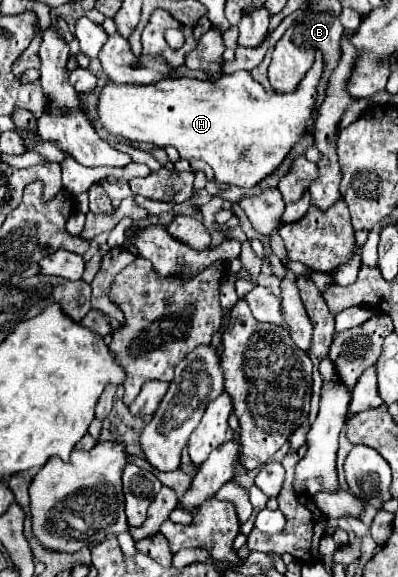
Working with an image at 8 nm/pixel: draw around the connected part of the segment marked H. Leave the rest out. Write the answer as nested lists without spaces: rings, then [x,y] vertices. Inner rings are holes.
[[[316,57],[316,63],[300,81],[300,89],[290,95],[282,93],[266,93],[260,83],[256,83],[248,71],[236,71],[232,75],[224,75],[220,81],[200,81],[190,77],[180,79],[162,79],[150,85],[138,83],[116,83],[106,81],[98,99],[98,123],[112,135],[122,137],[132,143],[152,143],[156,147],[172,145],[180,153],[182,159],[202,159],[212,171],[214,179],[224,185],[240,185],[254,187],[266,175],[270,175],[282,159],[288,155],[292,145],[300,139],[304,131],[312,131],[312,109],[316,103],[316,87],[322,75],[322,61]]]

